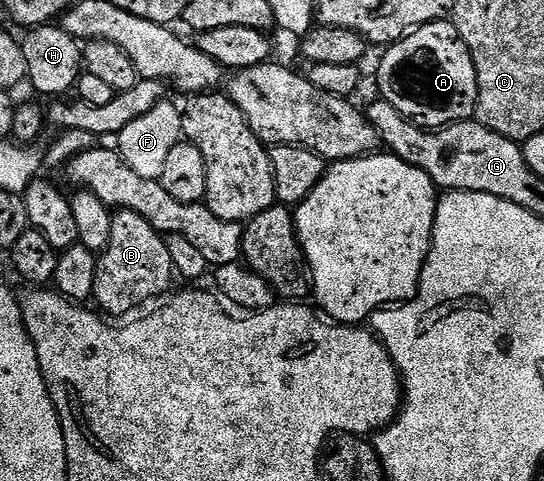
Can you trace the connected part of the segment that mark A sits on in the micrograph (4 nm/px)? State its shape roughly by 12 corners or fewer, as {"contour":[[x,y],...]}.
{"contour":[[453,21],[385,47],[381,101],[423,130],[469,122],[476,64]]}

